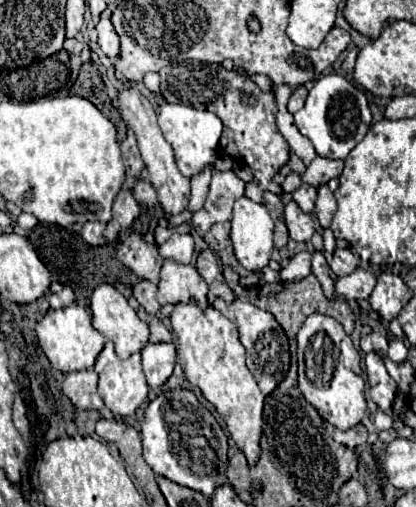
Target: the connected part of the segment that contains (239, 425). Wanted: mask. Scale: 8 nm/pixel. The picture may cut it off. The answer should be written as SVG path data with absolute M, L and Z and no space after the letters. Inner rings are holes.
M191 299L189 303L175 305L171 327L177 339L177 357L179 365L185 371L185 377L191 385L201 389L205 399L225 419L233 441L245 453L249 465L255 465L261 455L259 439L263 429L265 395L259 391L251 371L245 365L245 353L239 341L237 325L211 305L207 305L207 309L203 311L197 301Z

